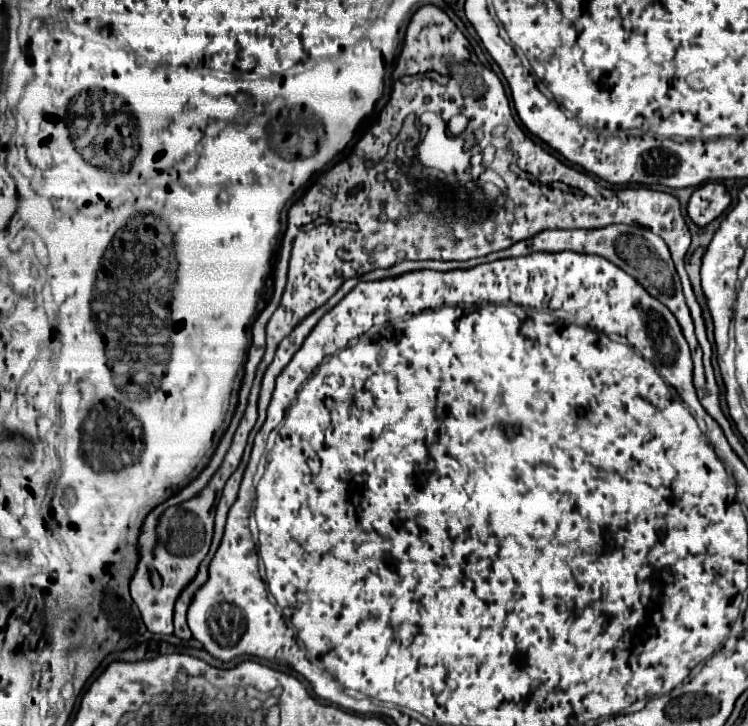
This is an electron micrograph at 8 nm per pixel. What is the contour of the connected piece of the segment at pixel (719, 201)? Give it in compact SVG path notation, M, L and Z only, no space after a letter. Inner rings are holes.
M708 182L694 190L690 202L688 202L688 216L694 224L706 226L712 220L716 220L726 208L730 206L730 194L722 184Z

